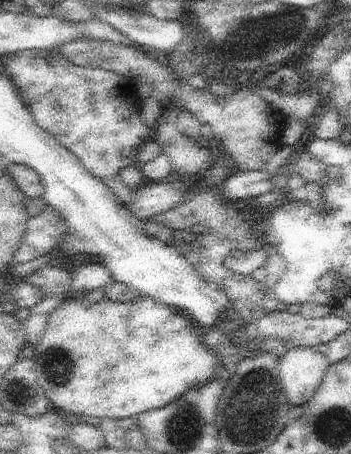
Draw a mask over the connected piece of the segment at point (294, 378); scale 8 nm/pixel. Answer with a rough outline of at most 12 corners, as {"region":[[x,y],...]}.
{"region":[[315,347],[281,355],[292,406],[315,396],[330,362]]}

